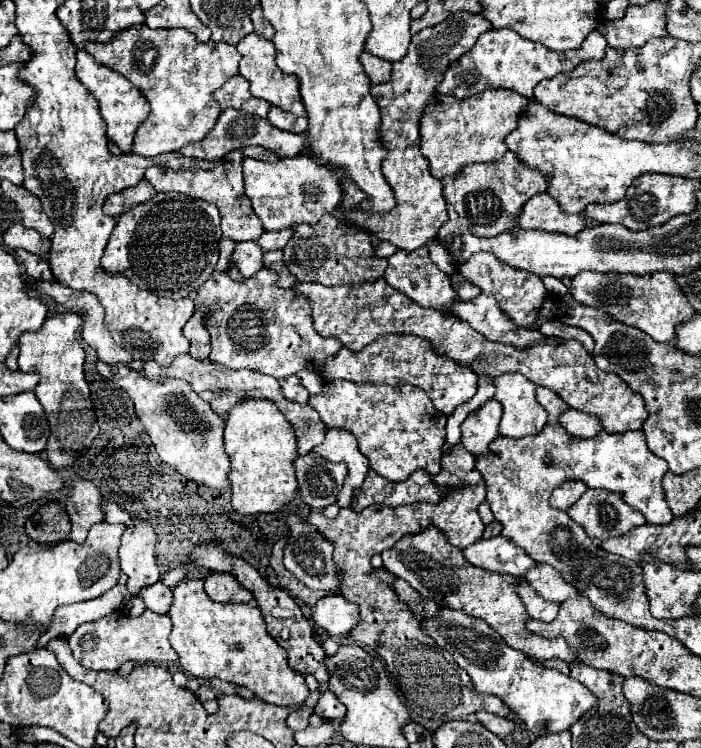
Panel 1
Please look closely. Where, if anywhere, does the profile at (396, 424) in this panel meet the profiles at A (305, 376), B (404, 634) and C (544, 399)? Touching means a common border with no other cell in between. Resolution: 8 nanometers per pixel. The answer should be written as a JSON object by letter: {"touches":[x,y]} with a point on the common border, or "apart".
{"A":{"touches":[320,390]},"B":{"touches":[440,466]},"C":"apart"}

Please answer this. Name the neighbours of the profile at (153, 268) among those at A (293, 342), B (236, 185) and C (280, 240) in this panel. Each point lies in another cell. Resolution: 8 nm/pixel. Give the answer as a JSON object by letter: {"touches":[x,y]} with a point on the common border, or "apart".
{"A":{"touches":[203,283]},"B":{"touches":[203,200]},"C":"apart"}

